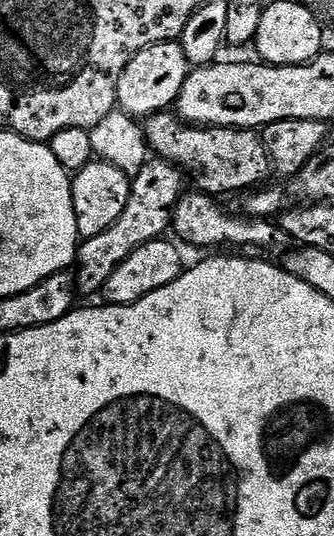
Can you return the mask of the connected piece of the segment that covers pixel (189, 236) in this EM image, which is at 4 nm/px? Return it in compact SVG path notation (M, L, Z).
M190 193L183 194L182 198L178 200L176 209L174 210L174 222L172 224L173 234L178 234L177 238L181 240L183 244L191 243L194 247L226 247L231 243L234 247L267 247L270 251L282 251L286 253L291 250L292 240L290 234L282 228L277 222L270 219L255 219L253 217L247 217L245 214L239 213L239 215L229 215L221 207L217 198L211 197L205 193Z

